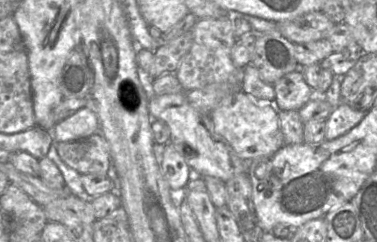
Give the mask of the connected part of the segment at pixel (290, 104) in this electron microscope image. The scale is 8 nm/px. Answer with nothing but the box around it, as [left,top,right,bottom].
[274,69,314,110]

